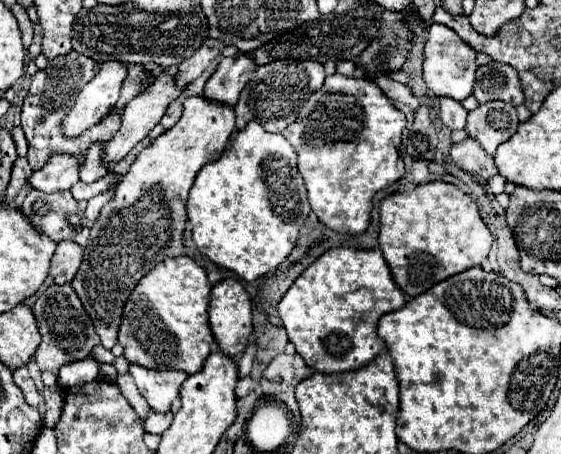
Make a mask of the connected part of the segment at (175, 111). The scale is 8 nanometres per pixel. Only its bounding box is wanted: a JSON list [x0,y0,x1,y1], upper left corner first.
[160,101,182,129]

